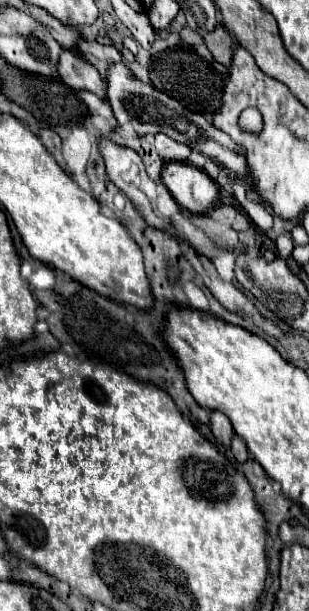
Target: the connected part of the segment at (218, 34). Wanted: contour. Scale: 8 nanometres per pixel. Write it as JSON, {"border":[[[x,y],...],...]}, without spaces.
{"border":[[[218,25],[214,31],[202,35],[202,39],[204,39],[208,51],[214,55],[214,59],[228,67],[232,61],[232,49],[230,49],[232,37],[228,35],[228,31],[222,25]]]}

